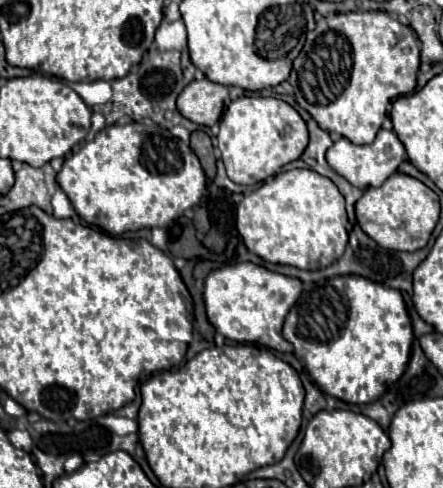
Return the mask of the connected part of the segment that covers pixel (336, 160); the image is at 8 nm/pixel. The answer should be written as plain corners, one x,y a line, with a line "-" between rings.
380,130
376,134
376,140
366,146
356,146
346,138
340,138
326,152
326,160
330,162
332,170
336,174
344,176
352,186
358,186
362,190
370,188
370,186
380,186
388,176
392,176
398,170
398,166
402,164
404,158
406,158
406,152
404,152
402,142
398,140
398,136
394,132
388,132
388,130

